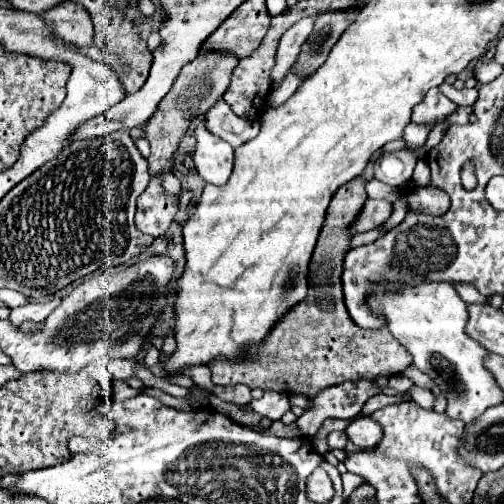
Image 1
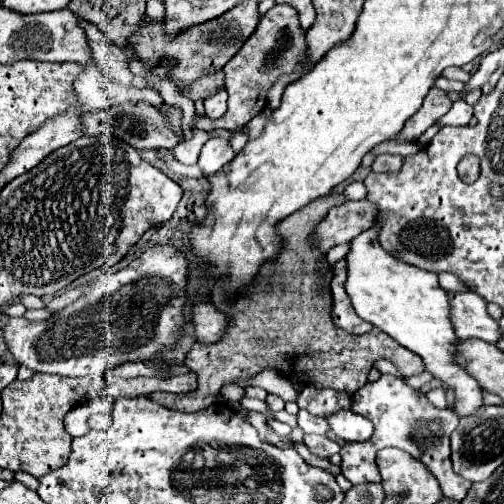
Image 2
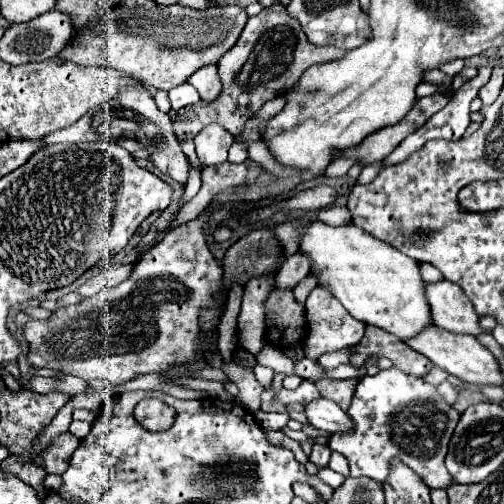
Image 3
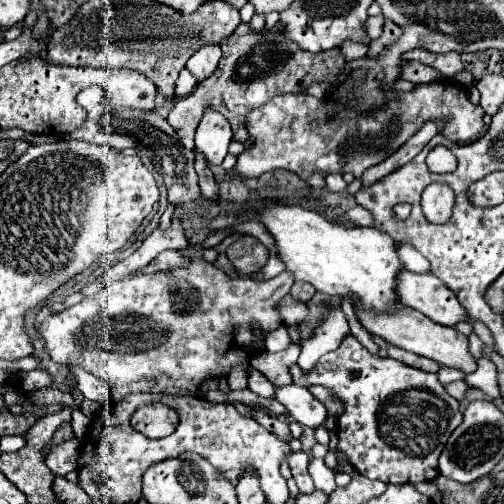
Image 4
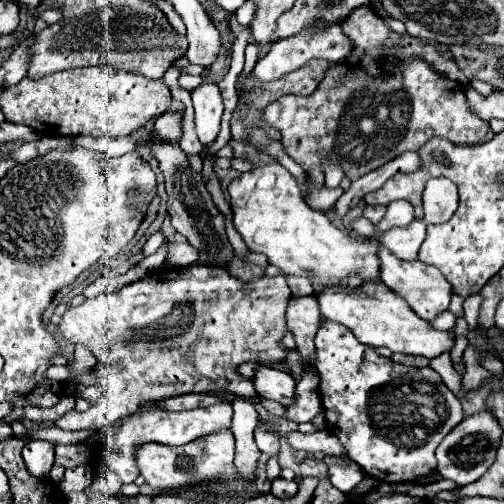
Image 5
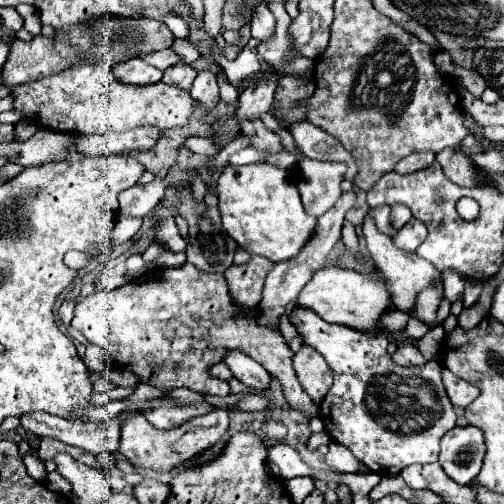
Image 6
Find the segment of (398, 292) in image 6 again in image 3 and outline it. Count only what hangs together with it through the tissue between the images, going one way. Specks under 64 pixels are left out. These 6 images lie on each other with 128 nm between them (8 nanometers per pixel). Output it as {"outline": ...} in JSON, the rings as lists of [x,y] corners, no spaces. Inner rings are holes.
{"outline":[[[438,282],[426,286],[426,298],[432,306],[434,324],[454,332],[454,334],[484,334],[480,328],[480,316],[474,310],[474,304],[454,282]]]}

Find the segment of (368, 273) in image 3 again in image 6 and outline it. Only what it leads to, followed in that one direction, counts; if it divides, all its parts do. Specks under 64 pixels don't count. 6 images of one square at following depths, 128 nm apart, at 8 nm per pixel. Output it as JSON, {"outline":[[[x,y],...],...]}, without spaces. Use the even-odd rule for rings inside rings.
{"outline":[[[270,164],[226,166],[218,186],[218,208],[230,238],[250,254],[264,256],[272,262],[292,260],[316,232],[316,216],[306,214],[296,182],[288,170]],[[392,204],[390,208],[392,208],[392,212],[390,212],[390,222],[392,222],[394,228],[402,228],[402,226],[412,218],[410,208],[404,206],[404,204]]]}

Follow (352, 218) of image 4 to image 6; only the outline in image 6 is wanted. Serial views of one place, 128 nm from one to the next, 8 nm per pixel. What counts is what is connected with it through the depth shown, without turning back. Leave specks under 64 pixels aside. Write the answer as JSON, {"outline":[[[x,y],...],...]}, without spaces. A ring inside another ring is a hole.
{"outline":[[[378,206],[372,210],[374,212],[374,224],[378,230],[386,230],[386,234],[394,234],[396,230],[390,224],[390,208],[388,206]]]}

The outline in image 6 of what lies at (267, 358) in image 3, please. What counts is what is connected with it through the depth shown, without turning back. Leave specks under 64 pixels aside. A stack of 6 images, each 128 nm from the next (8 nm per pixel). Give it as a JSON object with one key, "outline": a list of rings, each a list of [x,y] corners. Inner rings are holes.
{"outline":[[[296,308],[290,316],[290,322],[296,326],[302,340],[306,344],[310,344],[312,348],[316,348],[324,356],[324,360],[328,362],[332,376],[334,376],[334,384],[328,390],[328,394],[324,396],[324,402],[320,404],[320,414],[318,414],[320,420],[324,422],[326,432],[332,436],[332,440],[346,446],[362,464],[366,464],[370,468],[370,472],[376,472],[380,476],[396,476],[412,464],[438,462],[440,438],[450,428],[456,426],[454,406],[442,386],[442,376],[440,376],[442,366],[436,360],[430,360],[422,368],[418,368],[418,366],[404,368],[404,366],[394,364],[394,360],[386,352],[388,334],[402,330],[406,326],[408,318],[410,318],[408,314],[394,310],[382,318],[382,324],[388,332],[382,330],[380,336],[366,336],[358,330],[346,328],[340,324],[330,324],[306,308]]]}

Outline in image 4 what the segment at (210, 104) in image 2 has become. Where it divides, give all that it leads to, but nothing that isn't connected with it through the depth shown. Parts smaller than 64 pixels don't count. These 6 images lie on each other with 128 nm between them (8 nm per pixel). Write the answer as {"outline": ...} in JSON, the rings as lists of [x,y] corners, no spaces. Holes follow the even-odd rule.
{"outline":[[[206,44],[204,48],[200,48],[186,64],[186,68],[192,72],[192,76],[196,78],[196,82],[204,82],[206,76],[212,76],[212,72],[216,70],[218,66],[218,60],[220,60],[222,52],[218,46],[212,46],[212,44]]]}

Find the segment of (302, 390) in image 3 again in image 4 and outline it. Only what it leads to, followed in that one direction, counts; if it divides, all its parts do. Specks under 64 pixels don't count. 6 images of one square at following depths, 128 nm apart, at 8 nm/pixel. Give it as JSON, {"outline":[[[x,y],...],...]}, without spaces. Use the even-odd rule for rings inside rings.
{"outline":[[[250,370],[250,376],[248,376],[248,388],[262,396],[262,398],[274,398],[274,384],[260,372],[256,370]]]}

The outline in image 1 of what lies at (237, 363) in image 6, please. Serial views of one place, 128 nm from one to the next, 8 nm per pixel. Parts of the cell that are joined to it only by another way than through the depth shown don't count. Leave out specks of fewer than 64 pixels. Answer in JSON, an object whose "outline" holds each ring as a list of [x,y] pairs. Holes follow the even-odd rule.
{"outline":[[[358,416],[356,420],[350,422],[350,426],[346,428],[346,434],[352,444],[366,450],[380,444],[380,436],[384,436],[384,430],[370,416]]]}

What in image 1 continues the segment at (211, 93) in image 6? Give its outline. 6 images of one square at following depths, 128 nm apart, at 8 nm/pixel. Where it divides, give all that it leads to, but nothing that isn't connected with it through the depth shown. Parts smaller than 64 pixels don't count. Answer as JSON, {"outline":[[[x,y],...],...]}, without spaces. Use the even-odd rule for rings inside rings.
{"outline":[[[204,126],[196,130],[196,172],[214,186],[224,186],[234,168],[234,150],[224,140],[212,136]]]}

